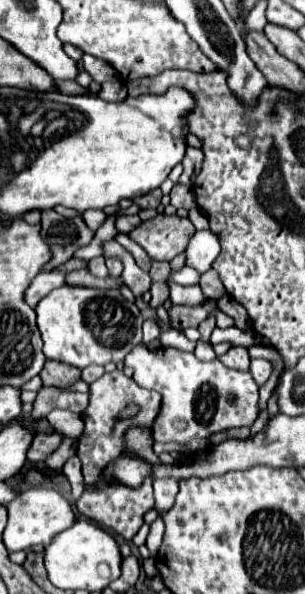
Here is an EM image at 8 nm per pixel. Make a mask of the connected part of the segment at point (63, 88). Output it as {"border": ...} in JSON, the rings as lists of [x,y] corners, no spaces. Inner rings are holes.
{"border":[[[55,80],[55,84],[57,84],[58,90],[65,94],[79,95],[89,93],[87,88],[82,87],[75,80]]]}

